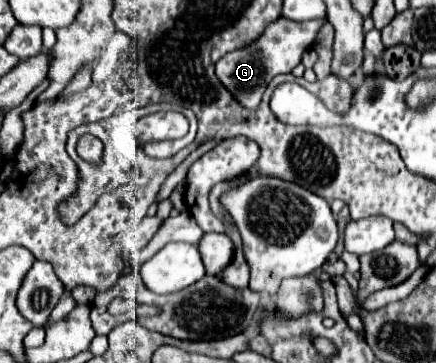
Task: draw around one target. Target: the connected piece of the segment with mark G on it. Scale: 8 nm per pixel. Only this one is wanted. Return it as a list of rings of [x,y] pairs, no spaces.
[[[282,17],[282,19],[274,21],[272,27],[266,27],[260,41],[240,49],[240,51],[228,53],[216,63],[218,79],[244,107],[258,107],[260,97],[262,97],[266,85],[272,81],[272,77],[278,73],[290,73],[300,63],[302,53],[312,45],[314,35],[318,33],[318,27],[322,23],[324,23],[324,19],[296,23],[296,21]]]

